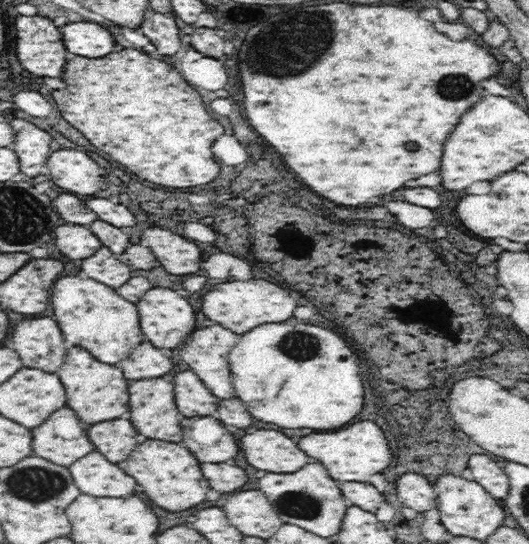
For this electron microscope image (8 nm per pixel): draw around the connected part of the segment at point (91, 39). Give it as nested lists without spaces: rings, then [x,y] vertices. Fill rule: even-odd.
[[[70,23],[62,29],[64,45],[70,53],[82,57],[104,57],[112,53],[112,35],[96,23]]]

